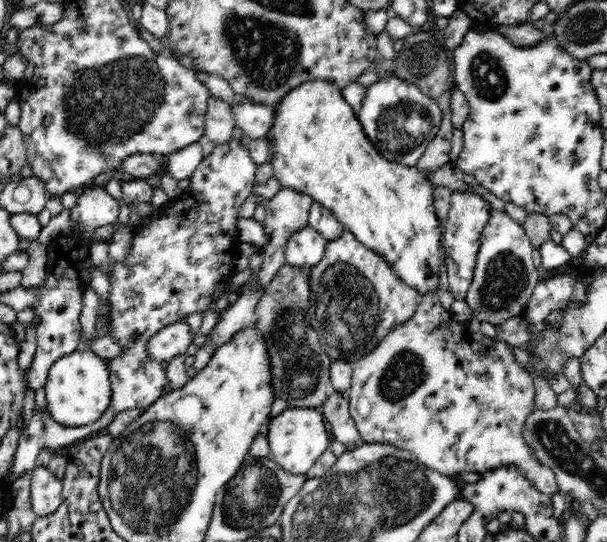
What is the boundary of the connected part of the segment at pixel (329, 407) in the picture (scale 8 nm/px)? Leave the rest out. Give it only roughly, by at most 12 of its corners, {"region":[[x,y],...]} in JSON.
{"region":[[330,394],[319,409],[333,439],[347,450],[364,444],[347,394]]}

